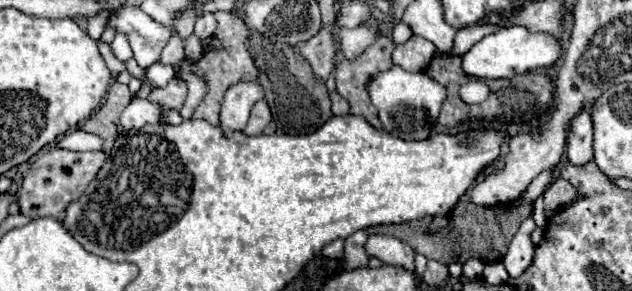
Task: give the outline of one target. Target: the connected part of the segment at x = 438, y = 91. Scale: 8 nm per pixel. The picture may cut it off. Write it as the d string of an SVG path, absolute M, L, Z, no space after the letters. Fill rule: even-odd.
M394 65L390 71L378 73L370 81L368 95L378 109L384 129L390 135L396 135L400 139L410 139L410 141L422 141L432 135L442 101L446 99L446 89L440 83L436 83L434 79L430 79L424 71L410 73L410 71Z

